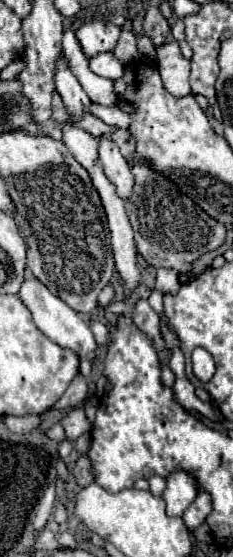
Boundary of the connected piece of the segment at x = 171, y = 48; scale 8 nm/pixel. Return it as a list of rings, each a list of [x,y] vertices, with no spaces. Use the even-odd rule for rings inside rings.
[[[168,41],[158,47],[156,53],[156,65],[162,73],[162,81],[170,93],[176,97],[184,97],[190,93],[190,61],[184,59],[180,47],[176,41]]]

